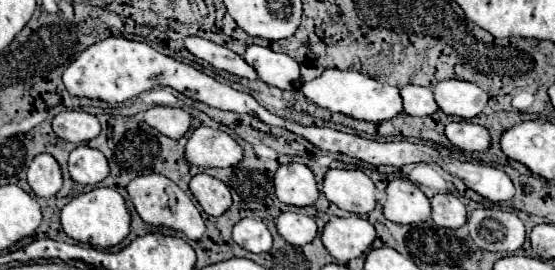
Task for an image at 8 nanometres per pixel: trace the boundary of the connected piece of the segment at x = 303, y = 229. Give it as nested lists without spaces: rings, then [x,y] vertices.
[[[282,213],[276,219],[276,229],[294,247],[302,247],[312,243],[312,239],[318,233],[318,227],[312,217],[302,215],[302,213]]]

